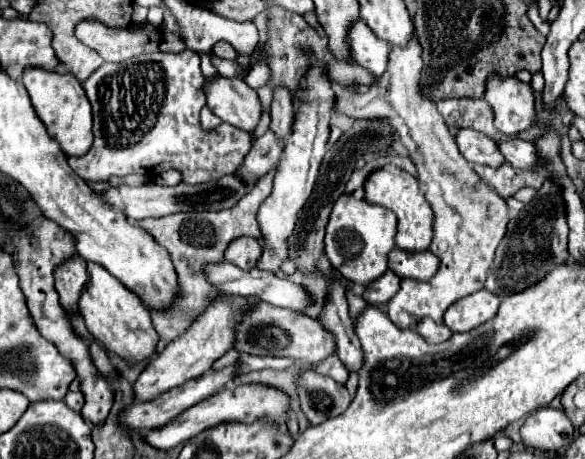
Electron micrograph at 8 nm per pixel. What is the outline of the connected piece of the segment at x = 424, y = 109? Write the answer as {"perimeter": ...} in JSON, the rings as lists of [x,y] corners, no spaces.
{"perimeter":[[[413,39],[403,49],[391,47],[387,71],[371,87],[361,91],[339,87],[337,93],[339,111],[345,115],[391,119],[395,133],[401,137],[401,143],[407,147],[409,157],[417,167],[419,187],[425,191],[425,199],[431,203],[435,213],[433,243],[429,251],[441,259],[439,271],[429,281],[401,279],[399,293],[387,303],[389,319],[401,329],[415,327],[423,317],[443,323],[443,313],[451,303],[483,289],[495,249],[503,239],[509,221],[507,203],[495,193],[493,187],[483,183],[467,159],[459,155],[455,137],[449,133],[435,103],[421,95],[421,69],[421,45]]]}

